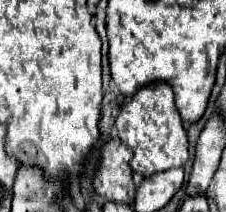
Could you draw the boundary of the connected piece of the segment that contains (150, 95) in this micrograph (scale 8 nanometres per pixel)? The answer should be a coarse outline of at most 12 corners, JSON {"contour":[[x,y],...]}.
{"contour":[[166,82],[140,88],[114,126],[142,176],[184,166],[186,130]]}

